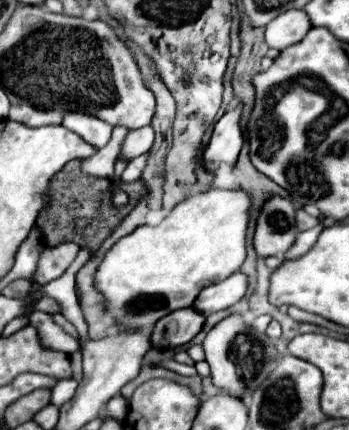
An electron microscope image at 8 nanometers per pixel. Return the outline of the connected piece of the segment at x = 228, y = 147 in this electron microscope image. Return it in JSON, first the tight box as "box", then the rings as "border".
{"box":[204,103,244,171],"border":[[[238,103],[236,107],[228,109],[224,117],[216,123],[212,139],[204,151],[204,163],[210,171],[216,171],[222,163],[234,163],[242,145],[244,145],[244,135],[240,127],[240,117],[242,117],[244,105]]]}

